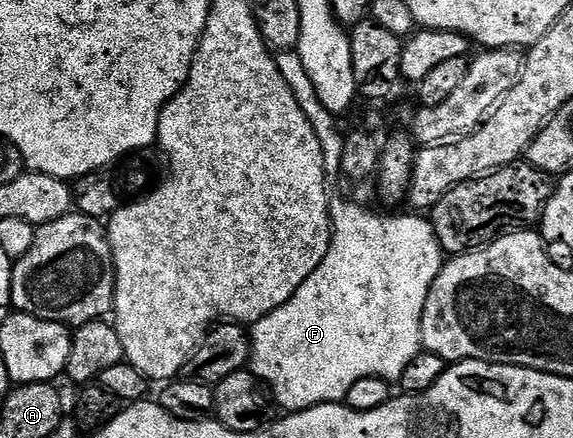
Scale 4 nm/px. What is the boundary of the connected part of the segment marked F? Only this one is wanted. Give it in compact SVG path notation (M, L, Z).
M332 194L329 199L329 210L331 213L331 244L329 253L325 253L325 261L309 273L309 277L273 313L261 317L250 328L251 336L251 361L250 370L256 379L264 384L266 390L270 392L275 399L284 408L284 412L304 411L310 407L316 407L322 403L343 403L349 389L357 384L362 378L379 378L386 381L397 381L405 373L409 366L409 361L417 357L423 346L423 314L425 313L425 301L429 297L429 289L433 281L439 276L439 270L443 268L445 262L445 252L443 246L437 241L437 233L433 229L430 218L424 217L419 213L410 213L411 215L374 215L371 211L366 211L358 201L352 201L339 195Z

